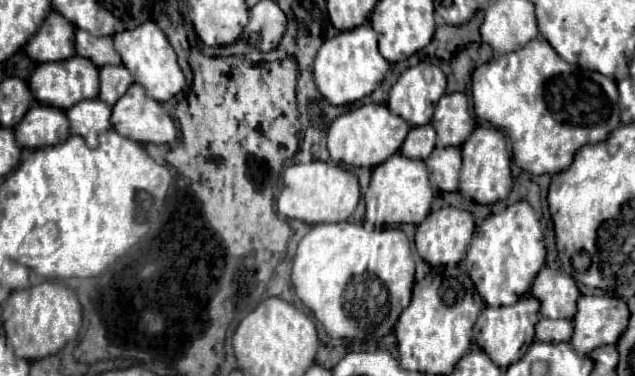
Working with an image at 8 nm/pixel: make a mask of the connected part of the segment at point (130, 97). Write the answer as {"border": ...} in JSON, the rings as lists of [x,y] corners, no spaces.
{"border":[[[138,83],[130,85],[130,91],[112,107],[112,125],[122,137],[138,143],[160,145],[176,139],[176,127],[170,115]]]}

